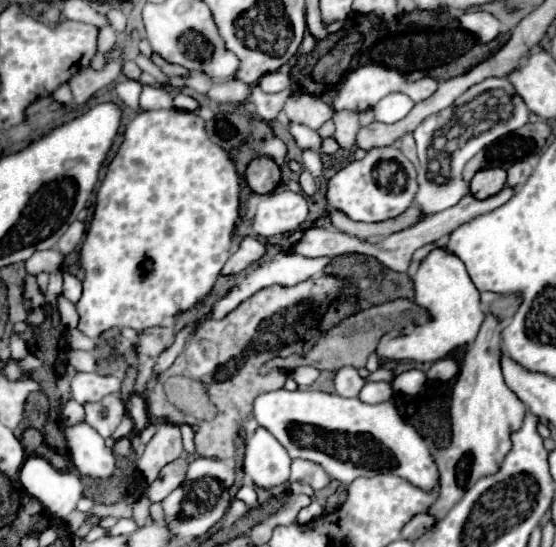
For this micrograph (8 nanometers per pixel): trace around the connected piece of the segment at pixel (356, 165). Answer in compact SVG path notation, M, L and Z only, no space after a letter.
M395 146L373 148L363 160L353 160L337 170L325 188L327 208L339 210L357 222L381 222L405 212L417 192L415 166Z

